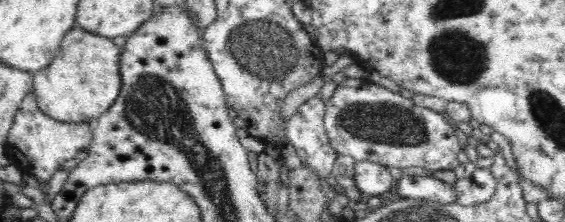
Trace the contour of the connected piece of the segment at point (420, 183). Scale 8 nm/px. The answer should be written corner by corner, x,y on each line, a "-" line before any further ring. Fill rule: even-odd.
402,175
397,186
398,194
404,199
424,199
440,204
452,204
458,200
454,185
432,176

